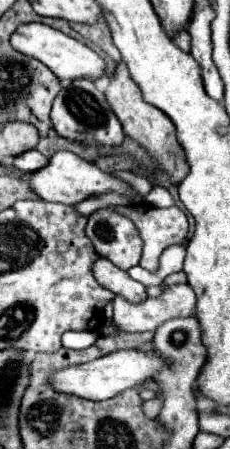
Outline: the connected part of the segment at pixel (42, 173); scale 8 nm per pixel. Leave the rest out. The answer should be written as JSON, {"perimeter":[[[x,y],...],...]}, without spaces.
{"perimeter":[[[56,152],[44,168],[40,168],[36,172],[30,172],[30,174],[22,174],[20,180],[24,180],[40,200],[60,202],[60,204],[66,204],[66,206],[82,202],[88,196],[106,194],[106,192],[112,192],[112,190],[116,190],[120,194],[130,194],[130,188],[128,188],[126,182],[112,178],[110,174],[102,172],[96,164],[86,162],[84,158],[76,156],[74,152]]]}

